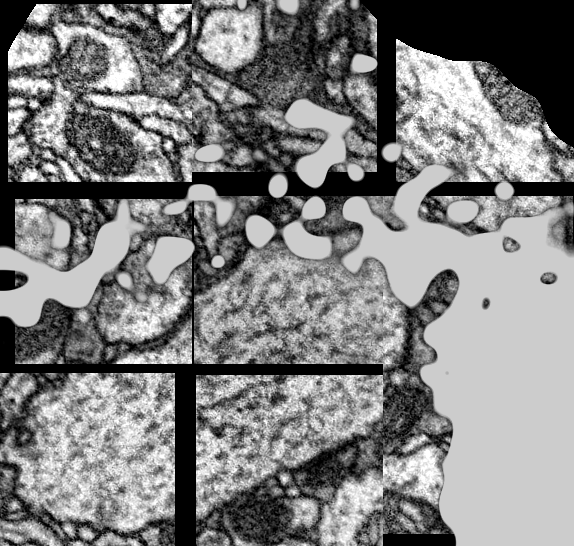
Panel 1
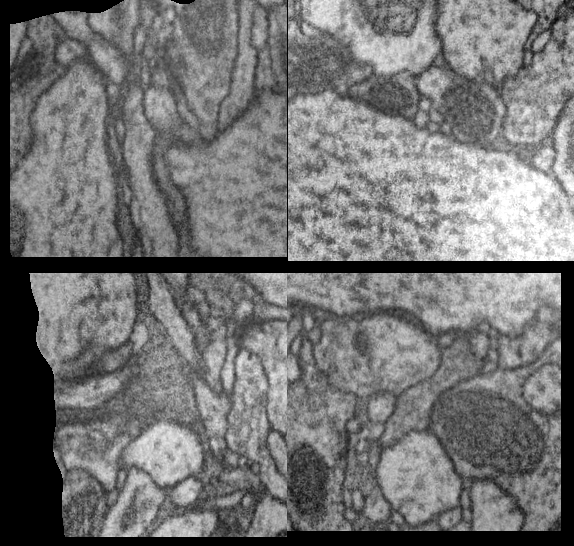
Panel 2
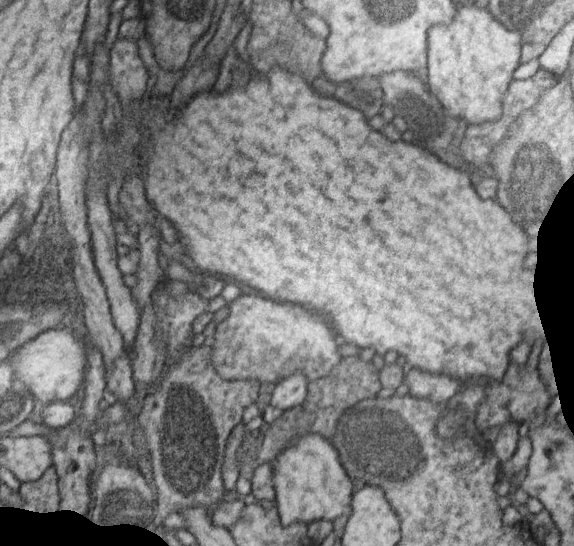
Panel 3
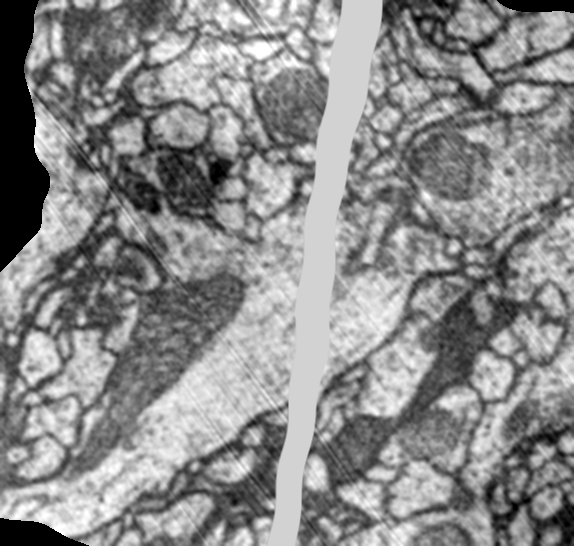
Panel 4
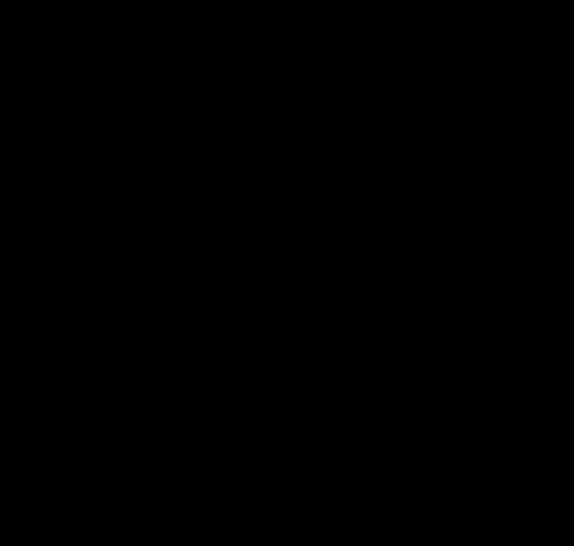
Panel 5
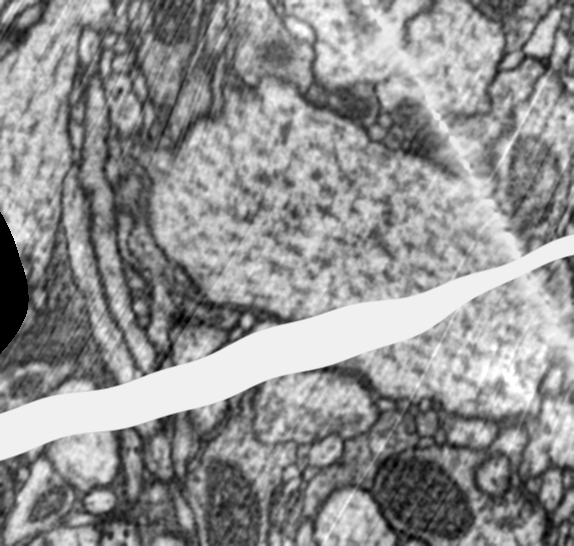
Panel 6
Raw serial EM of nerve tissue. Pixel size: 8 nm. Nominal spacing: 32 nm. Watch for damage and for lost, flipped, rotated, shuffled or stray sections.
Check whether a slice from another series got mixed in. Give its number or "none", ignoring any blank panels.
4

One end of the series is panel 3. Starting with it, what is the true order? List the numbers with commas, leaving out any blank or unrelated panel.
3, 6, 1, 2

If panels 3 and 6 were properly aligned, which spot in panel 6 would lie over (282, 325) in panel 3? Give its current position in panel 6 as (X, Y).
(315, 390)

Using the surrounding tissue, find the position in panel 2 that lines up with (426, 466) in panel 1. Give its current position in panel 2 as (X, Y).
(324, 10)

